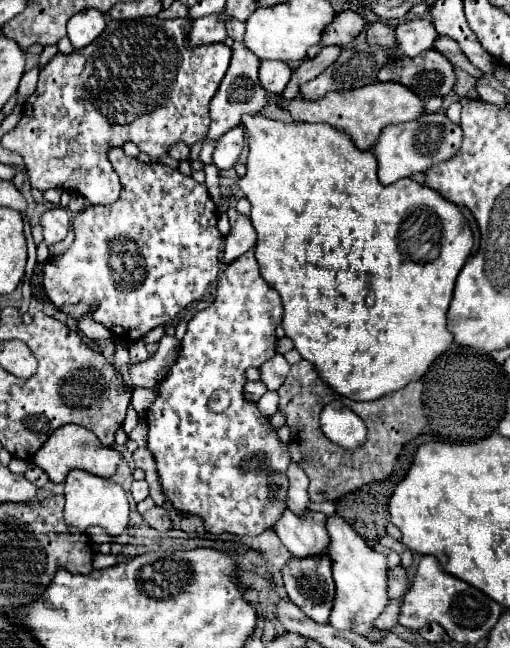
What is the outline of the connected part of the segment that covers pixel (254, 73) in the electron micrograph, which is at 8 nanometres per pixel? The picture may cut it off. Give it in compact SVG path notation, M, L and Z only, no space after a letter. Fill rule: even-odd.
M234 42L232 44L232 60L230 60L230 68L218 88L218 92L214 94L212 102L210 102L210 132L208 138L220 138L224 132L228 132L230 128L238 126L242 122L244 114L260 114L264 112L264 108L268 106L268 98L270 94L264 92L260 80L258 80L258 70L260 70L260 58L256 58L254 52L248 52L248 48L244 48L242 42Z

